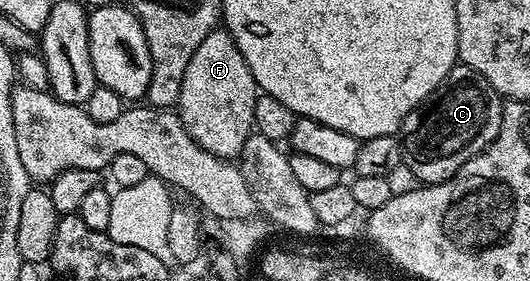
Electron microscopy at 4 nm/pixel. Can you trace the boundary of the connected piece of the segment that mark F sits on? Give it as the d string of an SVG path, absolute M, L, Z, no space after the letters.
M218 28L195 48L195 56L191 56L191 64L187 64L187 76L183 76L175 113L183 128L187 128L203 149L217 158L237 160L249 134L255 130L253 121L258 93L257 81L251 76L251 68L247 68L243 52L228 30Z

